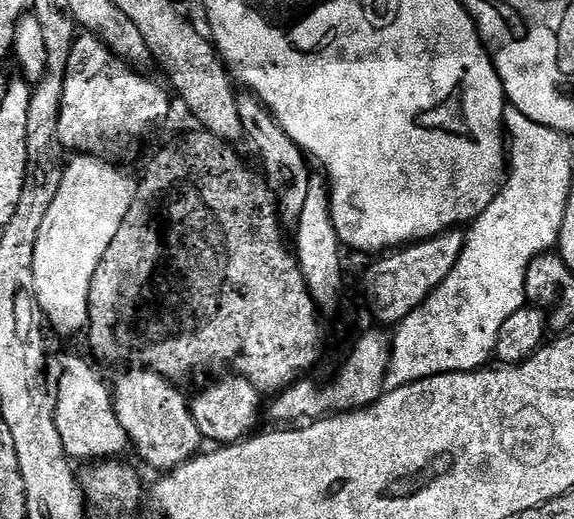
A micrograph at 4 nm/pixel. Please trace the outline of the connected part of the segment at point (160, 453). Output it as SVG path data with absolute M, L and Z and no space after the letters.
M127 368L113 382L113 401L117 420L125 428L128 443L158 472L175 470L200 453L205 439L191 415L189 400L174 381L163 378L150 368Z

